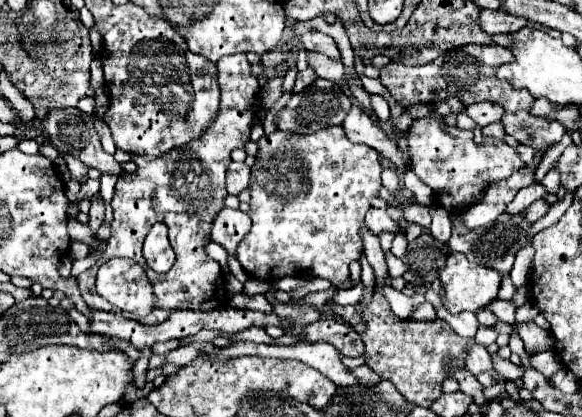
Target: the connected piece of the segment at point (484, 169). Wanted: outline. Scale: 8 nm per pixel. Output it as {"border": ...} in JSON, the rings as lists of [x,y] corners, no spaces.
{"border":[[[439,113],[415,119],[407,135],[407,145],[415,175],[433,189],[435,203],[449,213],[469,207],[481,195],[485,185],[491,185],[497,179],[507,179],[513,171],[523,167],[515,148],[509,147],[503,139],[485,139],[481,145],[477,145],[473,141],[451,137],[443,125],[445,121],[439,117]]]}

